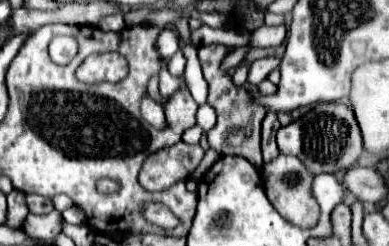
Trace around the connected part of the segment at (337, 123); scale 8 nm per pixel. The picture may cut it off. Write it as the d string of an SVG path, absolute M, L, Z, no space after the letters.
M321 102L299 120L291 122L289 126L279 128L277 146L281 154L297 156L313 176L339 174L355 166L357 158L363 152L363 138L361 138L361 128L355 120L355 114L351 112L347 104Z

